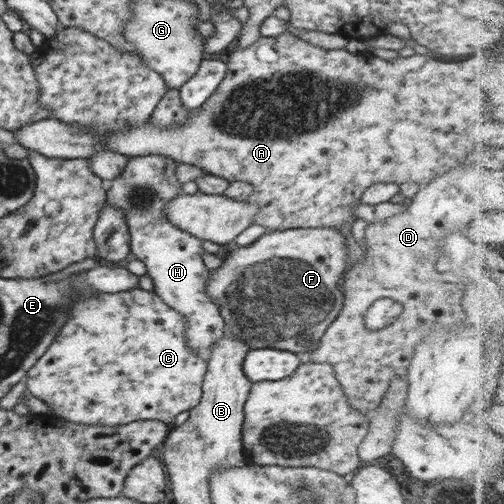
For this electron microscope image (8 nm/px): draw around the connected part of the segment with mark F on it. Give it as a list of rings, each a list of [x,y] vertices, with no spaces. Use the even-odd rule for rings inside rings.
[[[293,228],[264,233],[250,245],[230,252],[218,269],[210,272],[206,294],[219,307],[227,330],[252,350],[271,348],[286,352],[309,352],[318,348],[324,332],[341,312],[345,302],[340,288],[348,270],[348,246],[335,228]]]

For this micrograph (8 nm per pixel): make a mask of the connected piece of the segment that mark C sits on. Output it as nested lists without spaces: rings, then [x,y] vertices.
[[[139,287],[126,292],[112,294],[94,294],[94,296],[78,296],[70,307],[68,324],[58,332],[58,336],[47,348],[46,352],[36,361],[36,364],[27,372],[25,383],[27,393],[44,402],[52,414],[61,419],[70,420],[71,423],[96,425],[96,426],[120,426],[139,420],[159,420],[171,425],[174,417],[180,412],[192,410],[200,404],[203,394],[203,380],[207,371],[207,361],[204,357],[195,355],[186,342],[184,332],[185,316],[170,308],[160,300],[155,292],[146,292]]]

